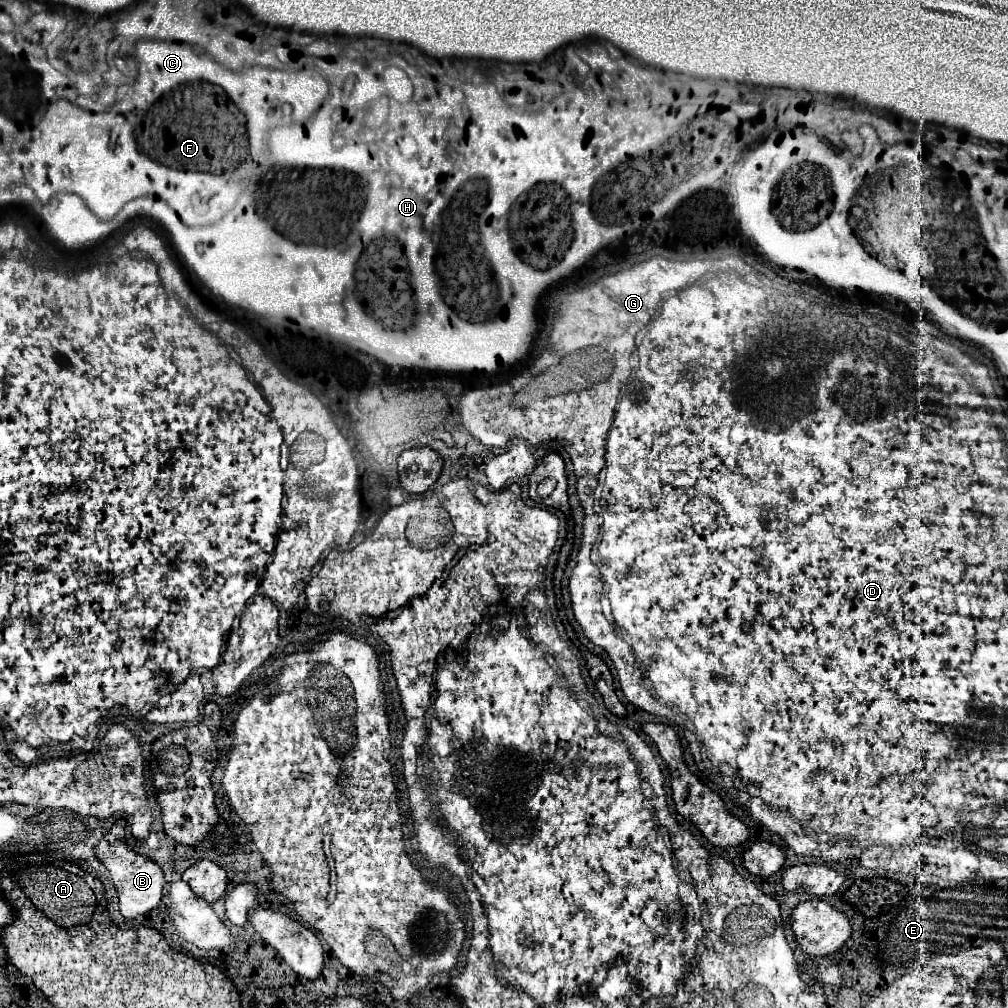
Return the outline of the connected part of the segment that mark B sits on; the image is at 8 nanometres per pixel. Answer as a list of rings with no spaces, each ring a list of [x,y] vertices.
[[[119,820],[113,825],[111,830],[103,836],[103,840],[97,844],[95,848],[95,854],[97,858],[105,864],[105,868],[111,872],[111,878],[113,878],[113,884],[119,892],[119,910],[125,918],[135,918],[139,914],[145,914],[153,908],[159,906],[161,898],[163,898],[163,884],[165,884],[165,874],[163,870],[151,860],[151,858],[145,858],[137,852],[133,852],[123,834],[125,834],[126,823],[123,820]]]

